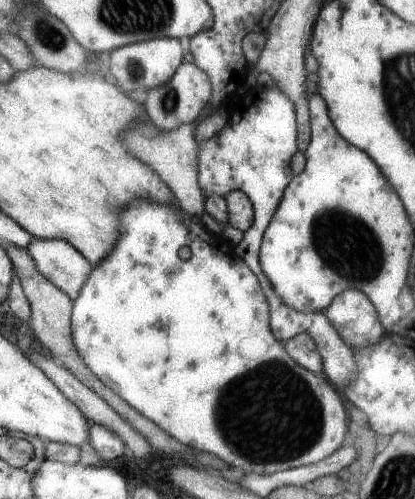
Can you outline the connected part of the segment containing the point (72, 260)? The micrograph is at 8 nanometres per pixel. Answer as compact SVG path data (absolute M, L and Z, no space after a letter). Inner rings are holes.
M41 239L27 248L43 272L58 288L68 292L74 300L80 298L82 288L92 276L92 261L68 240Z

